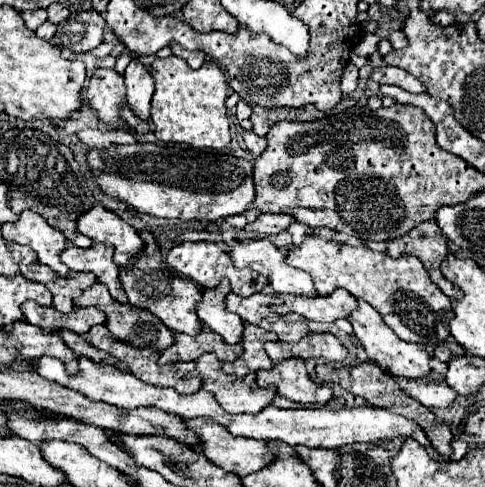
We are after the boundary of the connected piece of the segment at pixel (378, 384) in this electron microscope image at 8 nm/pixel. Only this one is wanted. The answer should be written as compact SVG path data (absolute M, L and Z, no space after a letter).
M363 363L363 365L355 365L355 367L345 367L345 369L339 369L333 377L335 377L335 383L339 383L345 391L367 399L369 405L389 409L393 413L399 413L399 415L415 421L419 427L423 427L423 431L427 433L429 441L435 445L435 449L437 449L439 455L443 455L443 457L451 455L451 439L453 439L453 435L451 435L447 423L443 423L441 419L437 419L427 407L423 407L419 401L415 401L405 391L401 391L399 385L395 383L395 379L389 377L387 373L383 373L379 369L379 365L375 365L375 363Z

